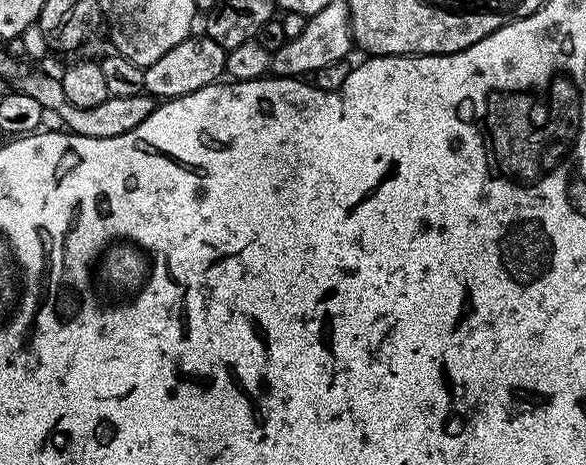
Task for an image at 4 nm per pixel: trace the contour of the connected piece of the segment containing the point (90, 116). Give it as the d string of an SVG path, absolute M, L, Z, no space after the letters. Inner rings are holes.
M24 73L20 77L19 92L31 95L42 103L42 107L49 114L64 120L63 128L70 133L77 133L90 139L114 139L118 135L126 135L126 131L134 131L138 123L142 123L152 114L154 101L149 94L143 92L138 95L108 96L105 101L98 103L98 107L74 107L66 99L66 91L62 91L60 77L47 77L44 73Z

